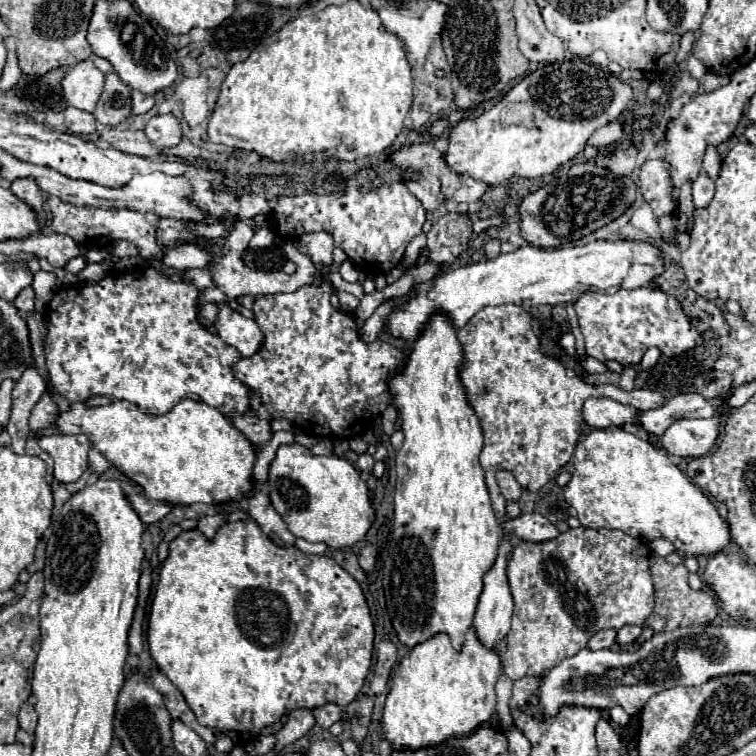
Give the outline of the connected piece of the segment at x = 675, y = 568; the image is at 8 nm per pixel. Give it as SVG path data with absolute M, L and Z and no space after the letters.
M651 555L649 561L651 573L653 573L653 585L655 585L655 609L647 617L645 627L651 627L655 633L661 631L673 631L683 625L709 625L717 617L717 601L707 591L693 591L687 583L689 571L685 565L669 565L665 557Z

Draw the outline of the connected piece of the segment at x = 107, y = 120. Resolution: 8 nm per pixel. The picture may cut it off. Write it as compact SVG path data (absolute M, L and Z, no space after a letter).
M117 73L107 75L103 95L93 115L99 123L109 127L119 125L131 115L131 93L129 93L129 87L117 77Z

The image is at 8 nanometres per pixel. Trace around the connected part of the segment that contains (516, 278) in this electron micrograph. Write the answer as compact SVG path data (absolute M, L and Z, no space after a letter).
M591 241L587 245L566 243L556 248L525 245L515 253L439 273L431 291L427 295L413 295L409 301L401 301L387 317L387 325L393 337L415 341L421 329L427 325L429 317L437 311L449 313L455 327L459 329L487 305L565 305L575 303L585 291L617 293L619 289L653 285L653 281L663 271L665 265L661 249L647 241Z

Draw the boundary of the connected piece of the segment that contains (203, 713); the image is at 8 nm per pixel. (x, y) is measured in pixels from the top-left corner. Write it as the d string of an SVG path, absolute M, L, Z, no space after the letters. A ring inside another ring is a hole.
M253 519L247 521L235 521L235 523L225 523L223 527L217 529L213 541L209 541L201 531L183 531L177 539L169 543L169 557L163 561L161 571L159 571L159 583L155 589L155 597L151 601L151 611L149 611L149 623L147 623L147 643L153 661L159 665L159 669L173 681L173 685L183 693L187 705L193 709L197 721L205 727L219 729L221 733L230 736L231 731L243 733L240 738L241 743L248 744L260 734L263 727L273 725L281 721L283 715L291 713L293 709L307 707L315 709L327 703L337 703L341 707L349 705L357 693L363 687L363 681L371 669L371 659L373 659L373 619L365 601L365 595L359 587L359 583L341 567L337 565L331 557L327 555L307 555L299 551L295 545L293 547L279 547L265 533L261 533L259 525ZM275 615L275 625L265 625L261 621L271 619Z

